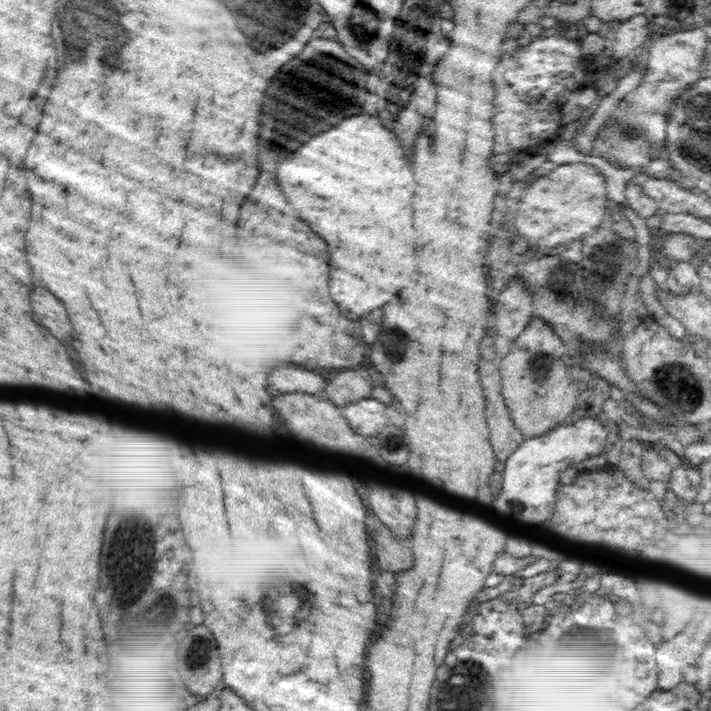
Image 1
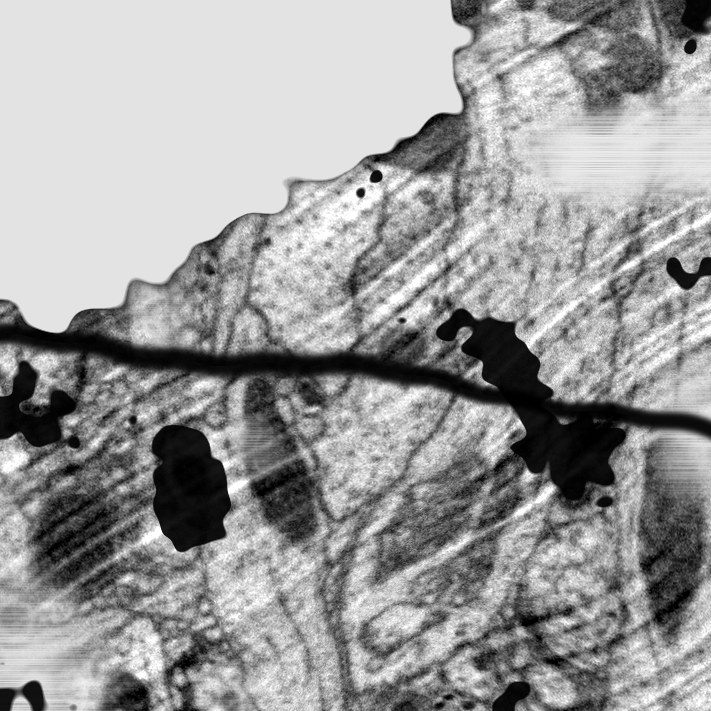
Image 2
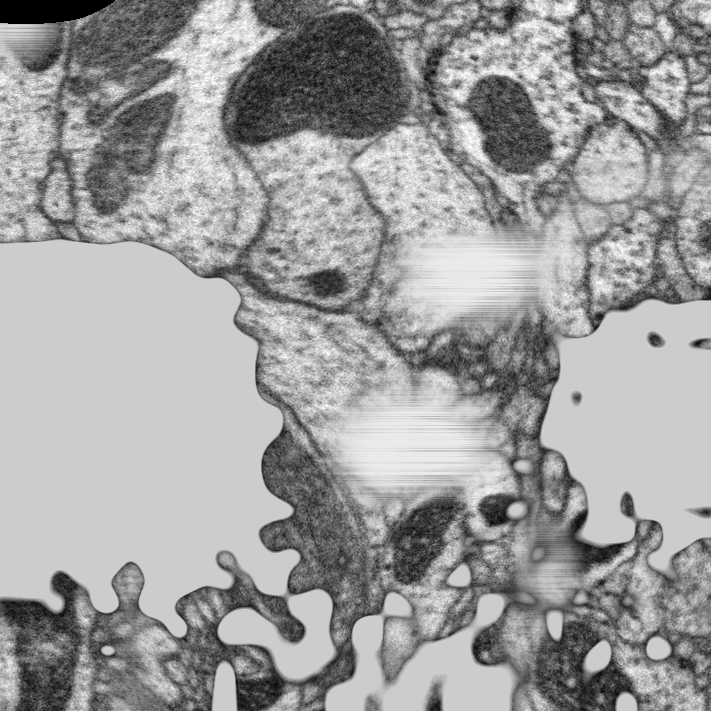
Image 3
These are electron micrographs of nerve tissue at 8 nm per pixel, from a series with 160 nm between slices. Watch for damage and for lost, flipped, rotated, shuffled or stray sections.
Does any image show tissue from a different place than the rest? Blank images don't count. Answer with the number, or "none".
none

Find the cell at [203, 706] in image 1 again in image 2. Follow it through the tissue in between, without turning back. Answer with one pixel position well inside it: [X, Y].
[471, 673]

